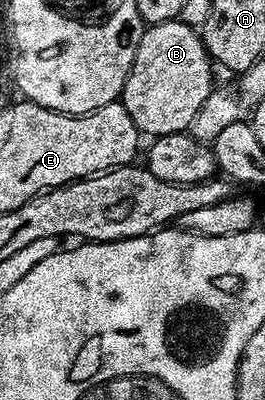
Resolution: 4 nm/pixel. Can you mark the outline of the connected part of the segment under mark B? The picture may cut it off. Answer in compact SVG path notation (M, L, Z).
M181 19L147 24L120 98L139 134L150 133L151 138L156 138L187 132L192 119L196 119L196 111L215 88L210 65L212 58L195 26L186 25Z

